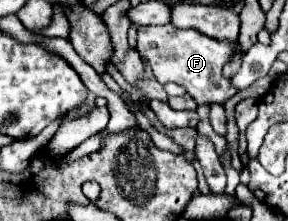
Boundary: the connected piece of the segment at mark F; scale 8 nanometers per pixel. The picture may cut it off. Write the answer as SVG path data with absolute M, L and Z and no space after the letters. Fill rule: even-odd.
M172 24L164 26L140 26L136 40L138 54L150 64L154 76L160 84L176 82L186 88L186 92L198 102L218 102L224 104L226 98L234 96L238 90L222 76L222 64L228 60L232 46L228 42L218 42L214 38L202 36L194 30L180 30Z

